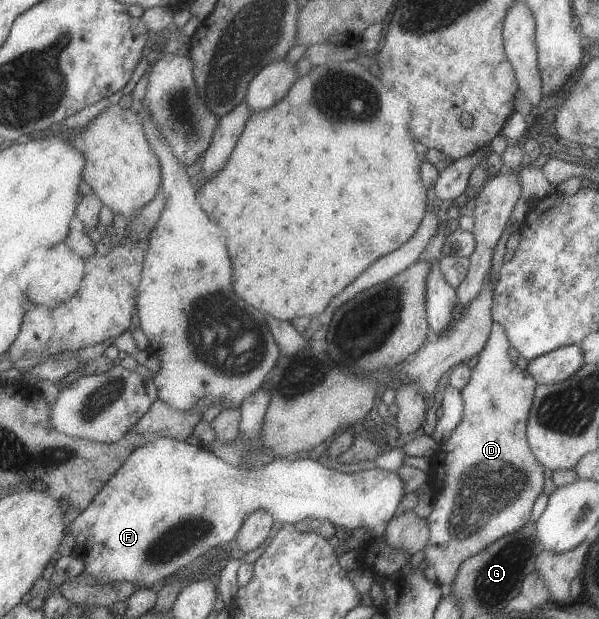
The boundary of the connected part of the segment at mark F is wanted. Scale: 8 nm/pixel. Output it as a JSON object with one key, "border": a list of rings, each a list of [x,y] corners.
{"border":[[[159,437],[148,442],[145,446],[139,447],[132,452],[127,460],[119,467],[116,473],[111,474],[111,478],[100,488],[100,491],[93,497],[93,500],[82,510],[79,516],[71,523],[71,534],[75,538],[76,546],[74,553],[83,558],[86,566],[83,573],[91,573],[104,581],[137,582],[140,588],[151,588],[159,579],[171,576],[180,568],[187,566],[198,556],[205,554],[214,546],[223,546],[223,544],[232,544],[235,541],[236,534],[243,524],[243,521],[259,509],[268,510],[275,521],[284,523],[298,523],[299,521],[319,519],[331,521],[335,526],[339,525],[344,529],[355,531],[358,528],[365,527],[369,530],[370,538],[383,538],[385,529],[391,517],[396,514],[401,500],[405,496],[405,483],[397,471],[389,472],[382,468],[372,468],[359,470],[356,473],[342,473],[331,470],[318,460],[312,460],[308,457],[302,457],[296,460],[287,458],[273,459],[270,463],[260,467],[241,467],[227,464],[222,458],[219,458],[210,447],[201,444],[192,445],[187,440],[178,441],[172,438]]]}

